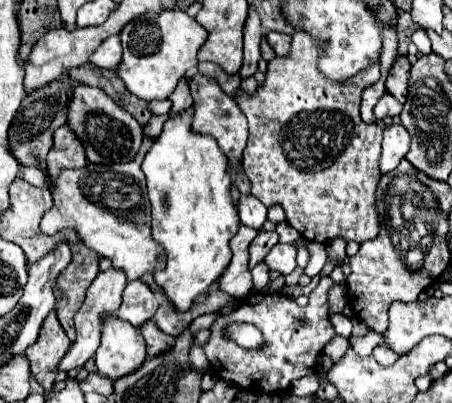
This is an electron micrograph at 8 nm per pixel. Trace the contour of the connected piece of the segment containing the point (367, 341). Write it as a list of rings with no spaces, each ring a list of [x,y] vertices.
[[[368,331],[364,337],[350,337],[350,347],[364,355],[370,355],[374,347],[384,345],[384,343],[386,343],[384,333],[376,333],[376,331]]]

